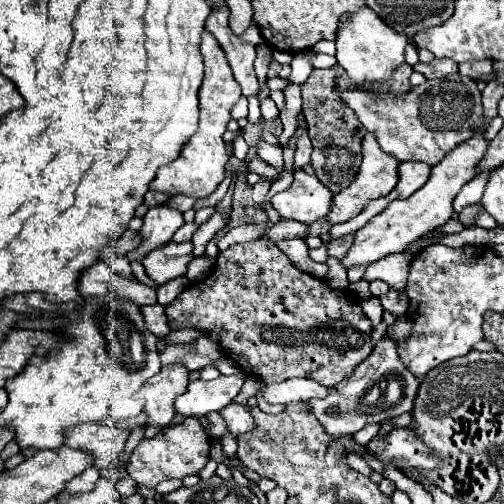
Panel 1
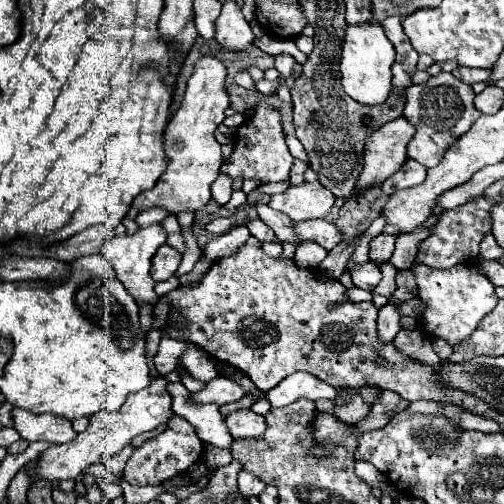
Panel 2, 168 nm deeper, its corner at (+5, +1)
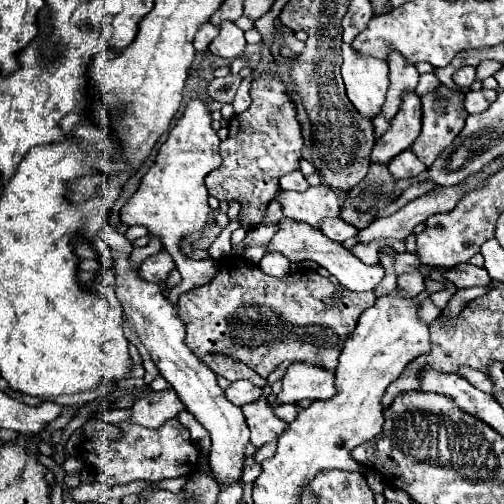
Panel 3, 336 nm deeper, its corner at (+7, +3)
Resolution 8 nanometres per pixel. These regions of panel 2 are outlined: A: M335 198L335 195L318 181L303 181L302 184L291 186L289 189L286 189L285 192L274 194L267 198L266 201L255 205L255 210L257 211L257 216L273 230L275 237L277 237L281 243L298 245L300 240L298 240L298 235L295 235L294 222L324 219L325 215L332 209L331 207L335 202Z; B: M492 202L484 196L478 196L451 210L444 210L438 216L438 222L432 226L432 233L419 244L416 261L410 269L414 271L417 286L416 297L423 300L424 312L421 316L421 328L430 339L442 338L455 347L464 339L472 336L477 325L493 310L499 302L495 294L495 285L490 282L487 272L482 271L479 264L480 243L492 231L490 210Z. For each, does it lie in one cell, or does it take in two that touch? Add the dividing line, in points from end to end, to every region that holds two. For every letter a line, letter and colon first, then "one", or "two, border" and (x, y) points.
A: two, border (266, 200), (270, 207), (285, 213), (294, 221)
B: two, border (416, 261), (439, 268), (450, 267), (460, 262), (478, 262)

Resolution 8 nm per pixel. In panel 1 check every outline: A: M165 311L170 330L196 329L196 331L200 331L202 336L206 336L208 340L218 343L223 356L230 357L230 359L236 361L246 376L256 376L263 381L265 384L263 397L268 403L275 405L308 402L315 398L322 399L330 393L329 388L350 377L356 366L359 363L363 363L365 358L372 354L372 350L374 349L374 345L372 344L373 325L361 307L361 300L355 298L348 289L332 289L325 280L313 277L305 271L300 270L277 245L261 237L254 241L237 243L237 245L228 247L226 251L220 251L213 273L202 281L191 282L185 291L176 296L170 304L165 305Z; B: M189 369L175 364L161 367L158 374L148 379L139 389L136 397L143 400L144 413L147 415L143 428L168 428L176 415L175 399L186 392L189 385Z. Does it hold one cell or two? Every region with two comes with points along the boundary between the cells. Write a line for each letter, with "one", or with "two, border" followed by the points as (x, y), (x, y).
A: two, border (265, 386), (287, 378), (307, 377), (316, 380), (328, 388)
B: one

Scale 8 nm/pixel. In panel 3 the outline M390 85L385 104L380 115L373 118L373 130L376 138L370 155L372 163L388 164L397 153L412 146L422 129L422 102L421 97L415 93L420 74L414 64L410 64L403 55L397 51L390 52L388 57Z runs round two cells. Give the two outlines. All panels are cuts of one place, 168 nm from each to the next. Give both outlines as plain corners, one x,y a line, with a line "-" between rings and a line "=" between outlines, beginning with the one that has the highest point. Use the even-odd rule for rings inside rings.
397,51
390,52
388,57
390,85
385,99
385,104
380,115
373,118
373,130
376,139
381,138
390,128
391,119
399,111
401,98
406,93
417,89
420,74
414,64
410,64
403,55
=
413,92
401,98
399,111
391,119
390,128
376,139
370,155
372,163
388,164
397,153
412,146
422,129
421,97

